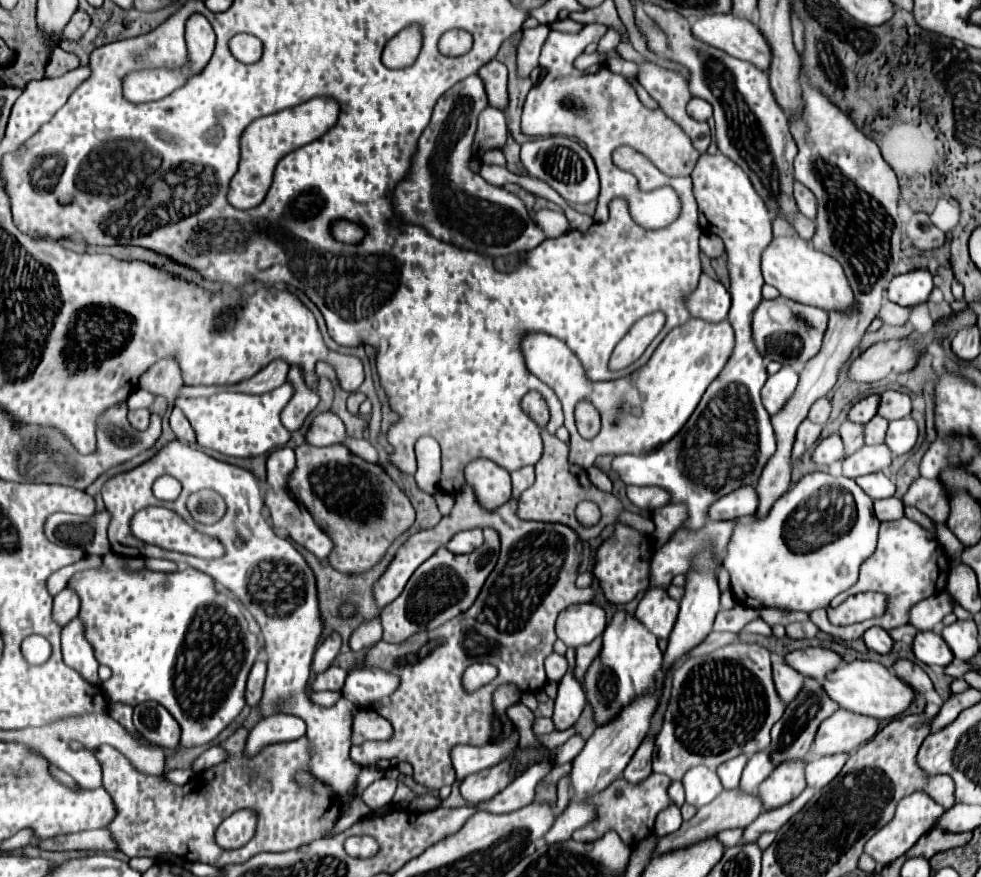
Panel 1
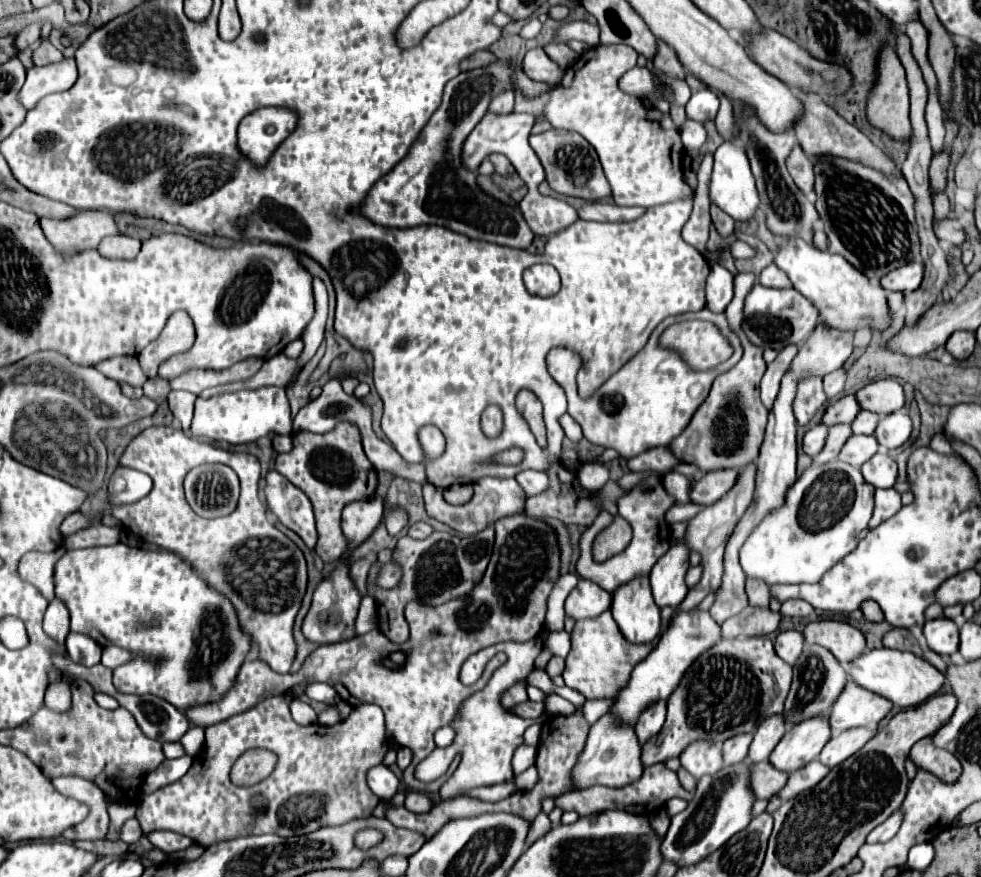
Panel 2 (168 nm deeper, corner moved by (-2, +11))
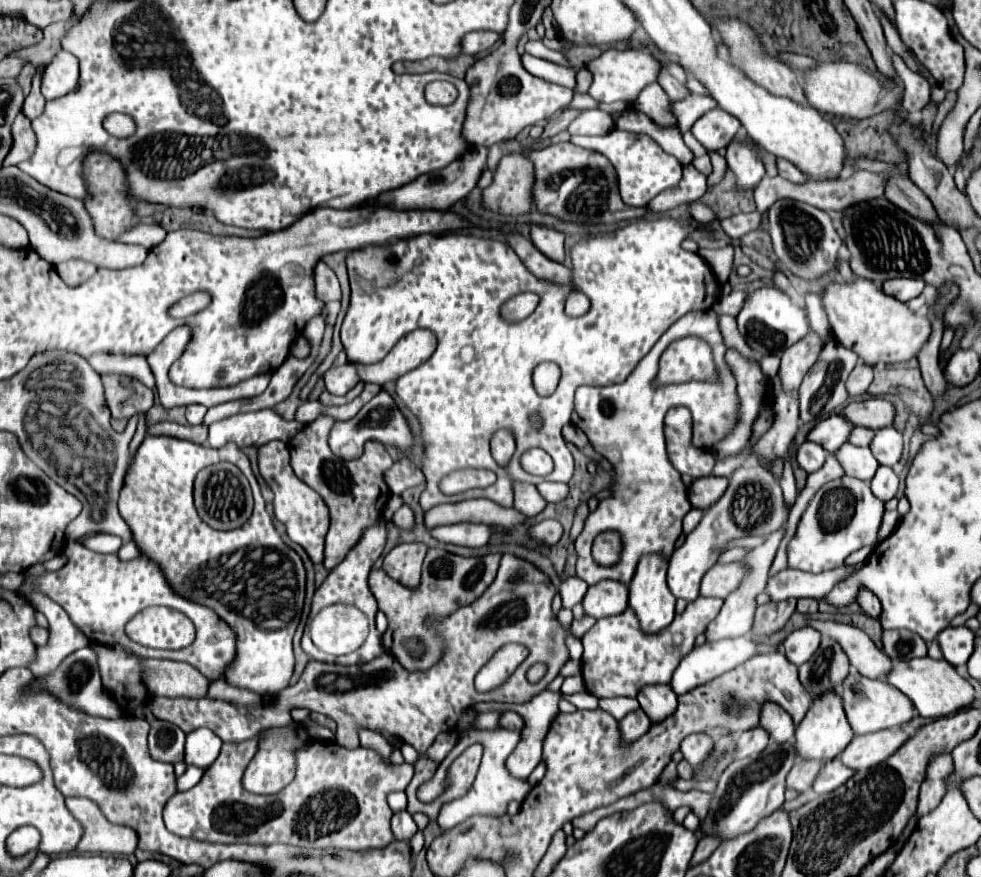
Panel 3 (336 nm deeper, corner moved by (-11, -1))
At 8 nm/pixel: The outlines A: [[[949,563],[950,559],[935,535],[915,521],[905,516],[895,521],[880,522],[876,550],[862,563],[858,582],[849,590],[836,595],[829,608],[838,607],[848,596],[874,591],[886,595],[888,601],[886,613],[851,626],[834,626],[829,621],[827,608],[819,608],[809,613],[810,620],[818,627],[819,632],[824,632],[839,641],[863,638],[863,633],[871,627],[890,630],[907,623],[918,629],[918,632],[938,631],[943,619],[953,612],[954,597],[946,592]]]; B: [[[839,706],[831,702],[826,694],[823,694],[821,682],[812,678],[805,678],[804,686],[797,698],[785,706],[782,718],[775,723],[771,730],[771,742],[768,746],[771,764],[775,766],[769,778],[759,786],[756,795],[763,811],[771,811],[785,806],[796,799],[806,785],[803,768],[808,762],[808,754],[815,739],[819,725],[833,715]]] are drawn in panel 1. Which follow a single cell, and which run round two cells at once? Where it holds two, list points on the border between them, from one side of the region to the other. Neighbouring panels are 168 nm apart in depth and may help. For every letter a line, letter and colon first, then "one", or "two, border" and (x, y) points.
A: two, border (945, 591), (932, 594), (916, 602), (908, 611), (907, 622)
B: two, border (807, 759), (790, 761), (787, 764), (775, 766)

